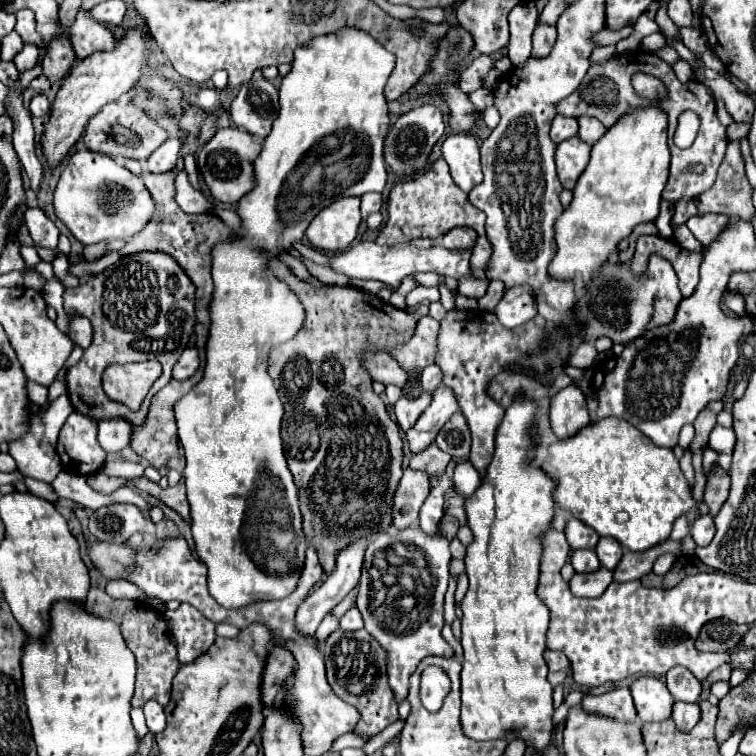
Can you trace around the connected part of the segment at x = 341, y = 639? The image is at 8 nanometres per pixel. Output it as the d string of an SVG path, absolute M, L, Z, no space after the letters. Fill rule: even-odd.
M337 629L327 637L323 645L323 655L325 655L327 681L331 689L345 703L353 705L361 715L353 733L373 737L381 733L387 725L399 719L397 701L387 681L387 653L375 641L375 637L371 637L365 629L359 629L359 631Z

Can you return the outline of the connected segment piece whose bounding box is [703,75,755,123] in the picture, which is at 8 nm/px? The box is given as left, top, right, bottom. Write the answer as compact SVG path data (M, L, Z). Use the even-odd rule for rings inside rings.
M717 75L715 79L705 79L703 83L705 87L711 89L713 95L719 95L725 101L727 111L737 123L751 123L753 111L755 111L755 99L751 95L739 91L733 83L729 83L721 75Z

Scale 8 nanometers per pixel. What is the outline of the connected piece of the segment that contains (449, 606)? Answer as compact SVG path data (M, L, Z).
M449 577L449 585L447 592L445 594L445 603L444 603L444 621L445 624L451 624L455 619L455 604L454 596L457 587L457 577Z

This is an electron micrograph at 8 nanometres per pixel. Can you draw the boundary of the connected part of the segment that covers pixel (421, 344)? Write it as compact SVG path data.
M427 315L419 319L415 335L405 345L395 347L391 355L409 375L421 373L427 365L433 363L433 357L437 355L437 333L439 321Z

